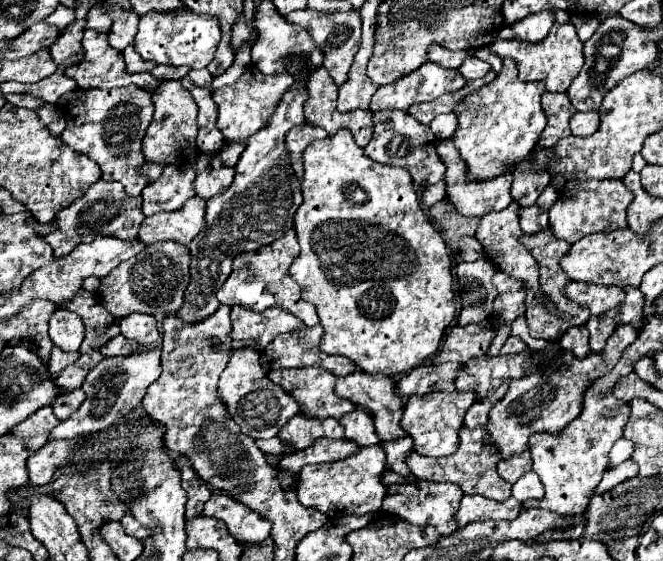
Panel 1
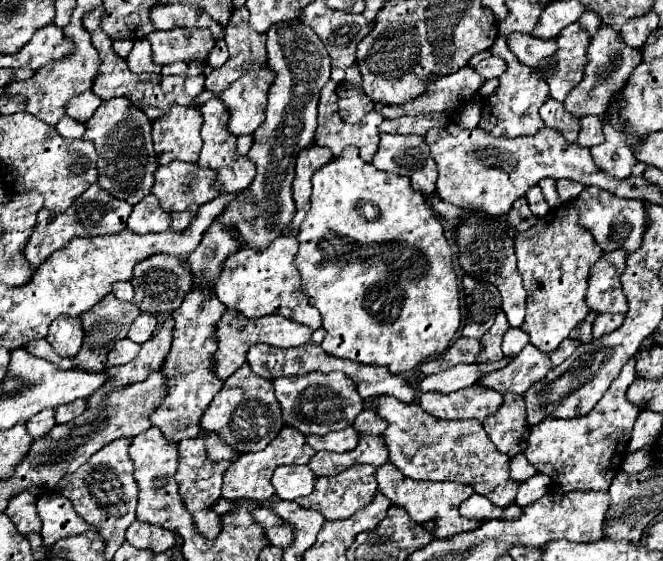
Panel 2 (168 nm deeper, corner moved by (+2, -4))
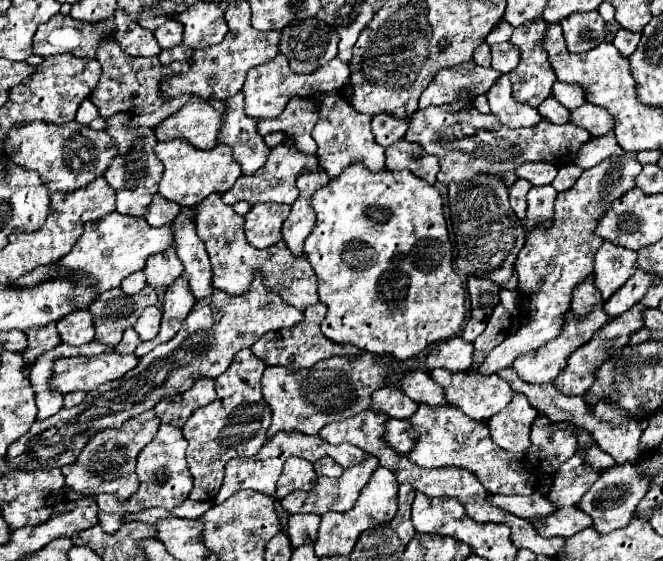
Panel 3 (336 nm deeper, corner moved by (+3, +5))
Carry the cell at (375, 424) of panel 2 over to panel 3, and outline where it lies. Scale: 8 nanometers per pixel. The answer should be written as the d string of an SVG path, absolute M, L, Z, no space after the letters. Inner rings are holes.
M386 386L374 392L372 408L390 414L390 418L410 418L414 410L418 410L418 404L410 400L400 388Z

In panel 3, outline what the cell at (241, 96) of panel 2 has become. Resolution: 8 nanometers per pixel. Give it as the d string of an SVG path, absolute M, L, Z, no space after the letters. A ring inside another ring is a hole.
M278 54L274 60L256 66L248 72L246 82L244 82L244 96L246 96L246 114L250 114L252 118L276 118L284 112L286 104L290 98L300 96L300 98L312 98L312 100L320 100L328 94L336 94L342 92L346 80L350 78L350 66L344 64L342 60L334 58L330 62L326 62L324 66L320 66L316 72L312 74L296 74L290 70L288 60Z

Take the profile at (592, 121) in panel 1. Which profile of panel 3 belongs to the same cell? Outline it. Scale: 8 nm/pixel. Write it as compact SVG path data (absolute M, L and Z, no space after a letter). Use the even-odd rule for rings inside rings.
M590 102L574 108L570 112L570 122L574 122L576 126L582 126L592 136L602 136L614 128L614 118L610 116L610 112Z

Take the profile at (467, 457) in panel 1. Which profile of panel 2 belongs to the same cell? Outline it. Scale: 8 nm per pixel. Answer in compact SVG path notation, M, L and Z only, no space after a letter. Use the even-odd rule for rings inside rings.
M391 395L373 399L373 407L387 421L383 439L389 451L389 463L393 463L405 477L467 483L497 507L507 507L513 503L519 483L509 479L509 455L495 449L477 419L431 419L431 415L417 407L417 403L399 403L397 399L391 399Z

